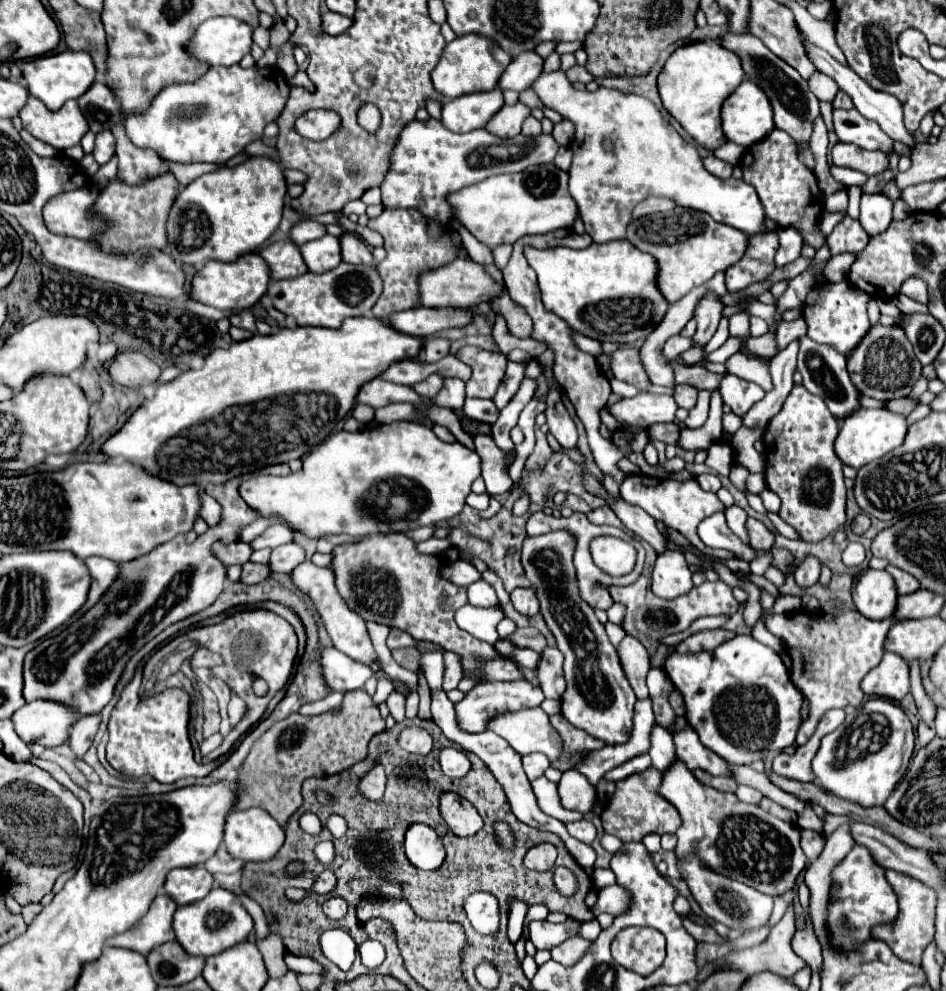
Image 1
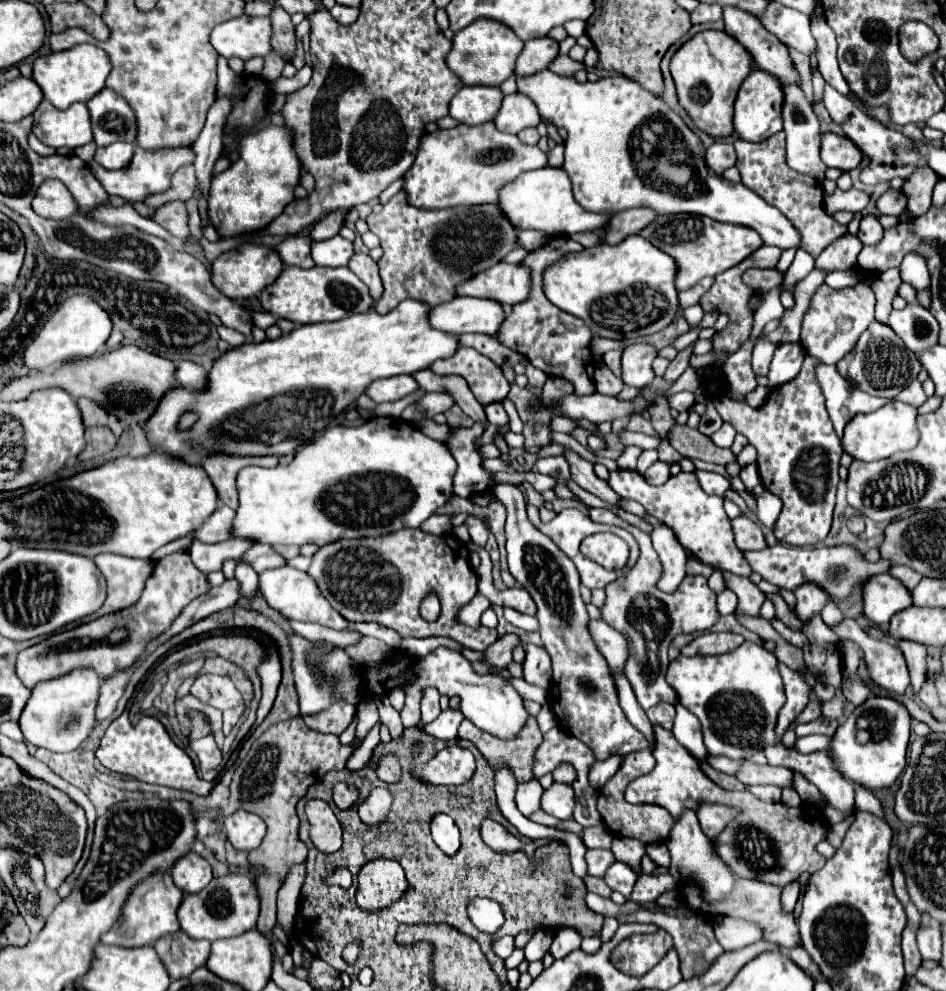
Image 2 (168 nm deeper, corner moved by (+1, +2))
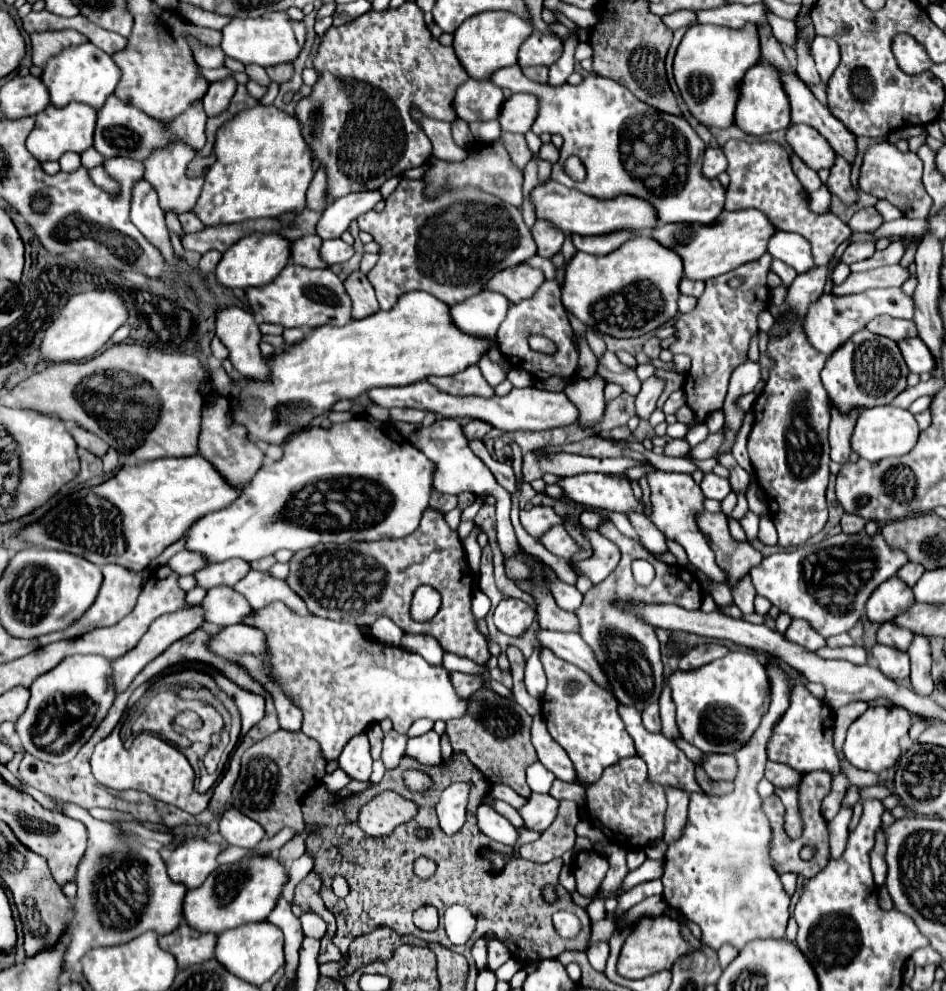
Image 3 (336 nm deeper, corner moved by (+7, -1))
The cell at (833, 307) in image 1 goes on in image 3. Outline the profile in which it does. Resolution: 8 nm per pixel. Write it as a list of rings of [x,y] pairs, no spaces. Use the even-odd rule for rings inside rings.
[[[870,288],[866,292],[858,294],[846,294],[846,296],[834,296],[834,294],[822,294],[818,302],[810,304],[808,314],[804,318],[804,330],[810,338],[810,344],[814,344],[816,350],[830,356],[840,344],[844,344],[852,334],[862,330],[868,320],[876,316],[890,316],[890,318],[914,318],[914,300],[912,296],[906,296],[900,288]]]

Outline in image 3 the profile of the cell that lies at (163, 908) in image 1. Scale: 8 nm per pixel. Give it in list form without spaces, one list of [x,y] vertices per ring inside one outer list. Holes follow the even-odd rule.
[[[62,802],[64,812],[88,828],[88,850],[76,872],[76,906],[72,936],[66,946],[64,972],[70,972],[80,958],[98,946],[116,946],[136,936],[156,930],[170,934],[182,922],[182,904],[188,888],[174,884],[166,874],[166,864],[158,850],[148,848],[136,836],[122,832],[116,824],[92,818],[85,809]]]

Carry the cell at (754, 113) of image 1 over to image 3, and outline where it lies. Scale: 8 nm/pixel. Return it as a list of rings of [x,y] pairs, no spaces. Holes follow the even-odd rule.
[[[758,62],[752,66],[740,86],[740,100],[736,106],[736,126],[746,134],[770,134],[774,130],[784,130],[790,126],[790,102],[782,84],[778,84],[778,70],[768,62]]]

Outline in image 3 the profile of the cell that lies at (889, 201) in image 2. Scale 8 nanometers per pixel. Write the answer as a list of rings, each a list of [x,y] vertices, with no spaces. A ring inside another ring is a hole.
[[[860,208],[848,222],[850,230],[852,232],[860,232],[860,234],[866,234],[866,232],[874,232],[876,228],[880,228],[882,224],[882,216],[876,212],[876,208]]]

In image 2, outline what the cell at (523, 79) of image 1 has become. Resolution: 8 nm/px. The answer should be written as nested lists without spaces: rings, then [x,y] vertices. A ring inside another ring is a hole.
[[[550,37],[526,41],[522,53],[518,55],[514,75],[526,77],[526,75],[532,75],[536,71],[546,69],[554,61],[554,57],[558,55],[558,49],[556,49],[554,43],[556,41],[552,41]]]

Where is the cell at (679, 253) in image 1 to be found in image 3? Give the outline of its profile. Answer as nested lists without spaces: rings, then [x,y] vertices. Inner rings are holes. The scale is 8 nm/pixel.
[[[744,208],[736,212],[722,212],[722,218],[712,224],[660,224],[652,236],[678,252],[684,260],[684,274],[694,280],[708,280],[720,274],[728,274],[746,262],[758,260],[766,254],[768,240],[776,232],[770,220],[754,210]]]

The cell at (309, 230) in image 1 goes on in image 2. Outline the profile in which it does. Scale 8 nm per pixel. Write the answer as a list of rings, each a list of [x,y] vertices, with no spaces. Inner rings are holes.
[[[336,209],[336,211],[328,213],[324,219],[320,219],[310,231],[312,241],[324,241],[324,239],[330,239],[332,235],[336,235],[340,231],[340,227],[344,225],[344,215],[346,213],[348,211],[344,211],[344,209]]]

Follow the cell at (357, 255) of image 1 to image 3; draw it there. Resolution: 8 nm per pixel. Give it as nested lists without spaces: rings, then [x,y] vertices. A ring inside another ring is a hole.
[[[352,272],[344,282],[348,296],[352,298],[352,320],[360,320],[372,316],[380,310],[378,300],[374,296],[374,288],[362,272]]]

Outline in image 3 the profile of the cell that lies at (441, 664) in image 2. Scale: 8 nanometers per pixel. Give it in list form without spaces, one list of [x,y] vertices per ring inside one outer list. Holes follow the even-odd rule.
[[[266,604],[266,608],[252,610],[242,624],[254,626],[266,636],[266,662],[270,664],[272,678],[284,690],[284,694],[302,710],[302,732],[308,738],[314,738],[320,744],[320,752],[326,762],[338,760],[342,748],[356,734],[366,732],[368,726],[382,722],[384,718],[392,720],[392,728],[400,734],[406,734],[414,720],[430,718],[450,720],[466,714],[468,700],[460,700],[450,684],[448,672],[442,666],[430,666],[422,656],[412,654],[400,646],[390,646],[376,642],[370,636],[364,636],[358,626],[350,622],[322,620],[318,616],[298,616],[286,604]]]

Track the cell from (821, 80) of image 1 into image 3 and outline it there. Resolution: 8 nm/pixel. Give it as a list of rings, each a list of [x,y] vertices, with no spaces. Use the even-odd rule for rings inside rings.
[[[768,8],[767,20],[771,26],[773,35],[782,43],[793,47],[796,37],[796,26],[794,21],[786,20],[774,15]]]

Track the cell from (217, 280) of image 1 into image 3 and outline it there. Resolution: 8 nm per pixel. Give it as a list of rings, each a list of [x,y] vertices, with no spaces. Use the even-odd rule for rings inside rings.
[[[256,232],[254,236],[238,240],[238,244],[234,244],[222,254],[222,260],[216,266],[216,278],[220,284],[228,288],[244,290],[250,286],[264,286],[270,284],[280,274],[280,270],[288,264],[288,260],[290,260],[290,242],[284,236],[280,236],[278,232],[270,234]]]

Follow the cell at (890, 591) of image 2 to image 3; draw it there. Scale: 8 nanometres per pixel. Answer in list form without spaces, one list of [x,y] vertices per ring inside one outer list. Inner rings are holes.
[[[894,576],[894,580],[882,582],[866,602],[866,614],[872,622],[884,624],[894,620],[894,616],[906,612],[914,604],[912,588]]]

